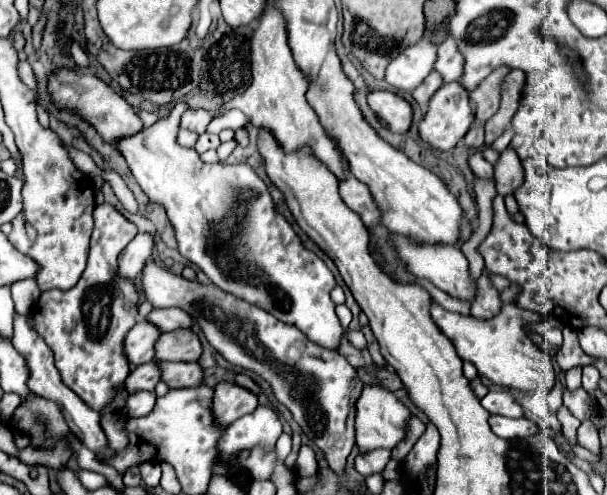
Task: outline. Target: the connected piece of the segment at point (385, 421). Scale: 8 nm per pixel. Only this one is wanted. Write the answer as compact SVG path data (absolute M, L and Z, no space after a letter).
M369 384L363 388L357 400L357 416L355 416L355 432L357 432L357 446L361 452L369 452L373 448L395 448L401 438L405 438L405 426L411 412L397 400L397 396L385 388Z

